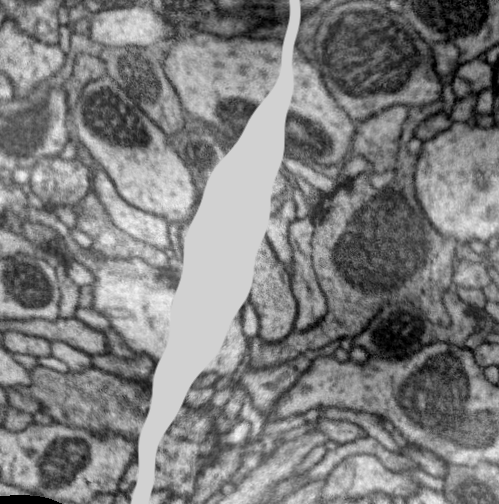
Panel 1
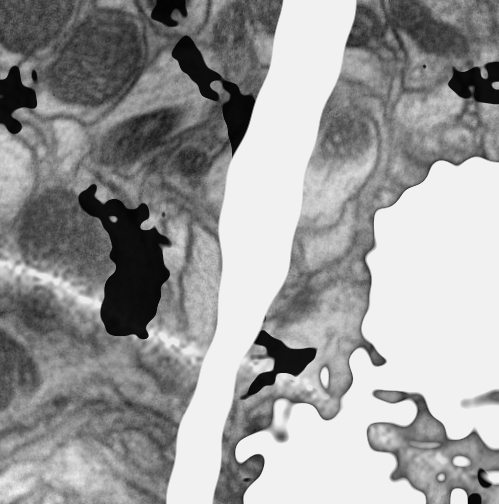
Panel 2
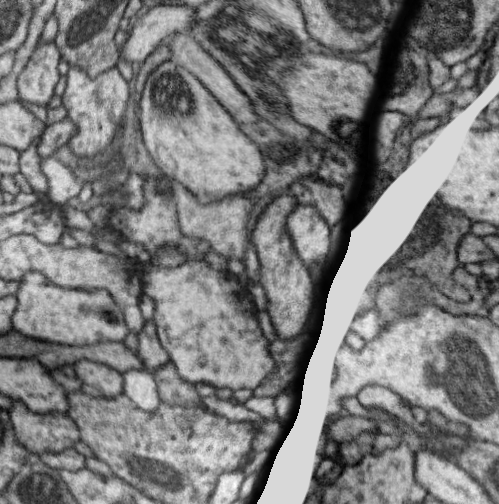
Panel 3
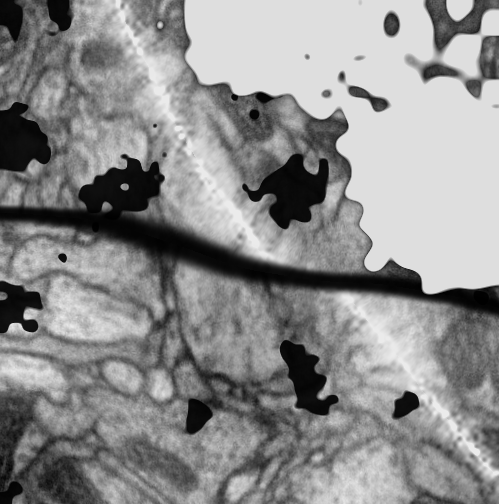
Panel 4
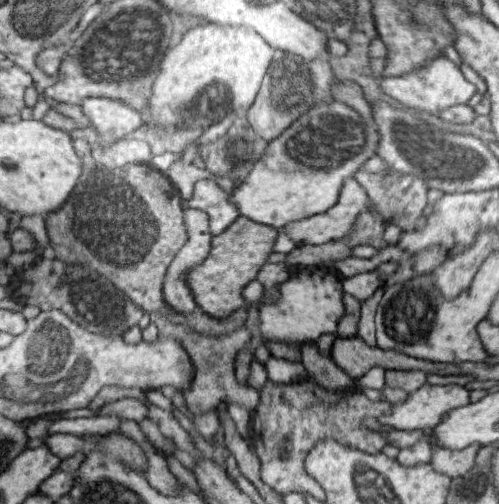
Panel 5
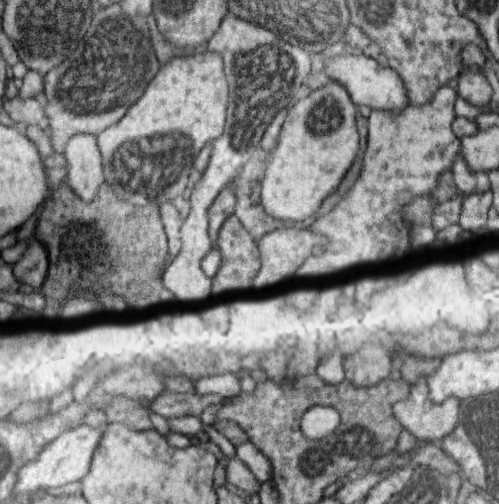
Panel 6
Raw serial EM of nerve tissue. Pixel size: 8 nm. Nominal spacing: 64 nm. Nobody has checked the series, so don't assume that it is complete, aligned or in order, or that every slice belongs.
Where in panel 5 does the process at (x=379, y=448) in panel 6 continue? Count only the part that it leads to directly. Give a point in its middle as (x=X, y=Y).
(x=284, y=432)

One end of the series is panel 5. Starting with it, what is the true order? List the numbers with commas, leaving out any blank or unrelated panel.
5, 1, 2, 3, 4, 6

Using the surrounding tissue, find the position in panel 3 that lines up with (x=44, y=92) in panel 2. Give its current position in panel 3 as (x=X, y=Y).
(x=413, y=88)

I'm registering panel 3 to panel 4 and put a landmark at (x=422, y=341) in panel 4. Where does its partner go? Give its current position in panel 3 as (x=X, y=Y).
(x=425, y=372)

